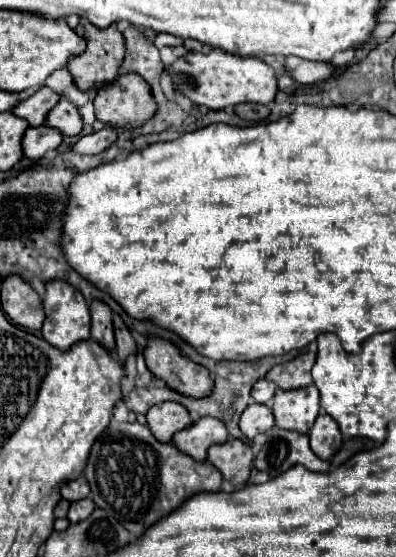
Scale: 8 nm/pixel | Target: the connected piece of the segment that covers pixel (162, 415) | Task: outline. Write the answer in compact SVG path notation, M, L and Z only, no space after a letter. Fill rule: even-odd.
M173 401L159 403L151 407L147 413L147 425L151 433L155 435L155 439L161 443L169 443L177 431L189 427L191 423L193 421L189 411L183 405Z

